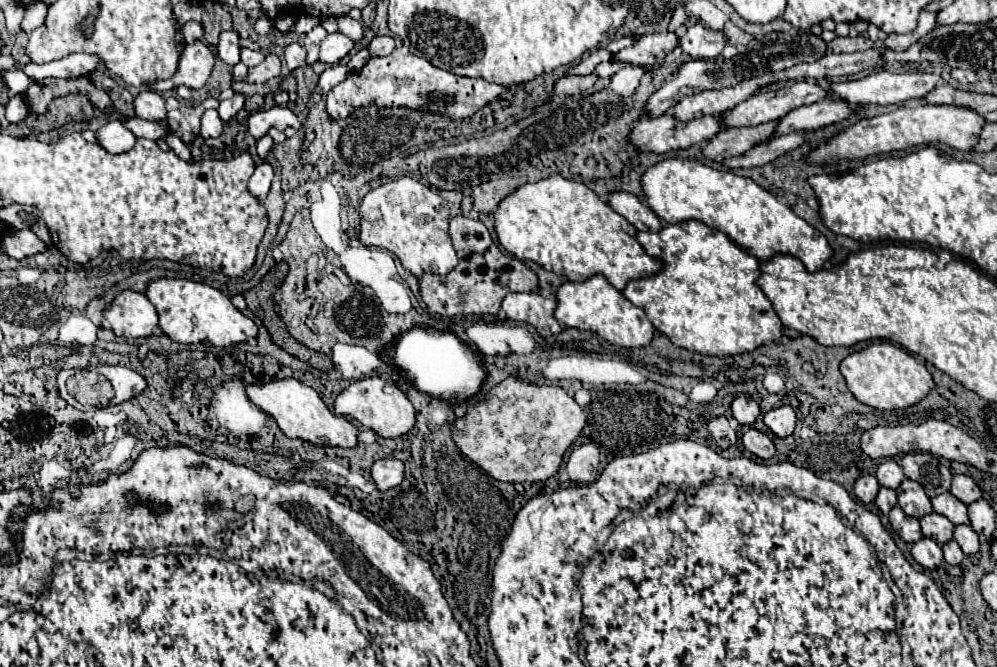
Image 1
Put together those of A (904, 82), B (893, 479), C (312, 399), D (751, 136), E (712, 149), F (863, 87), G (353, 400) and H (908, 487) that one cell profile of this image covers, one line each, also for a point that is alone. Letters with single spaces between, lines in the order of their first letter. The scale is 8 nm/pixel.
A F
B
C
D E
G
H

